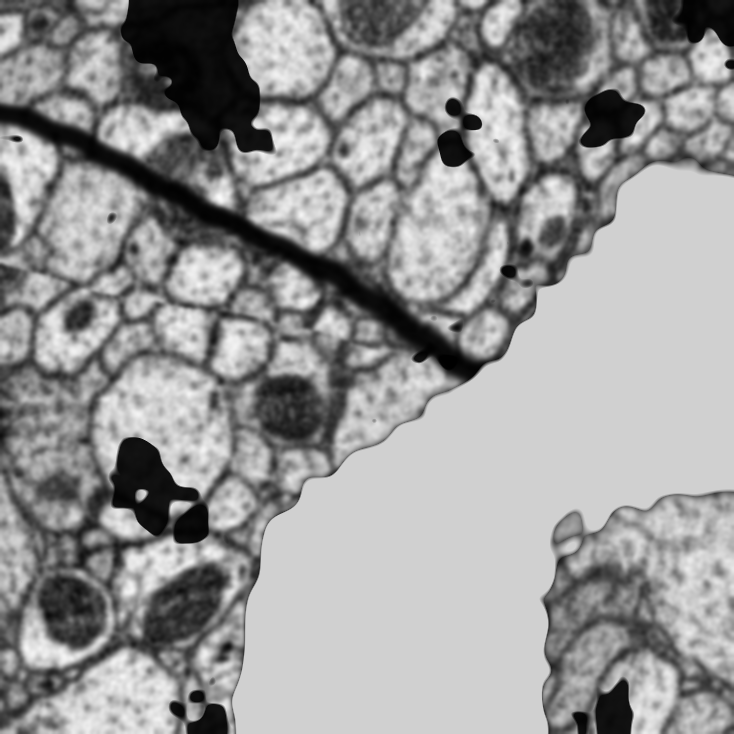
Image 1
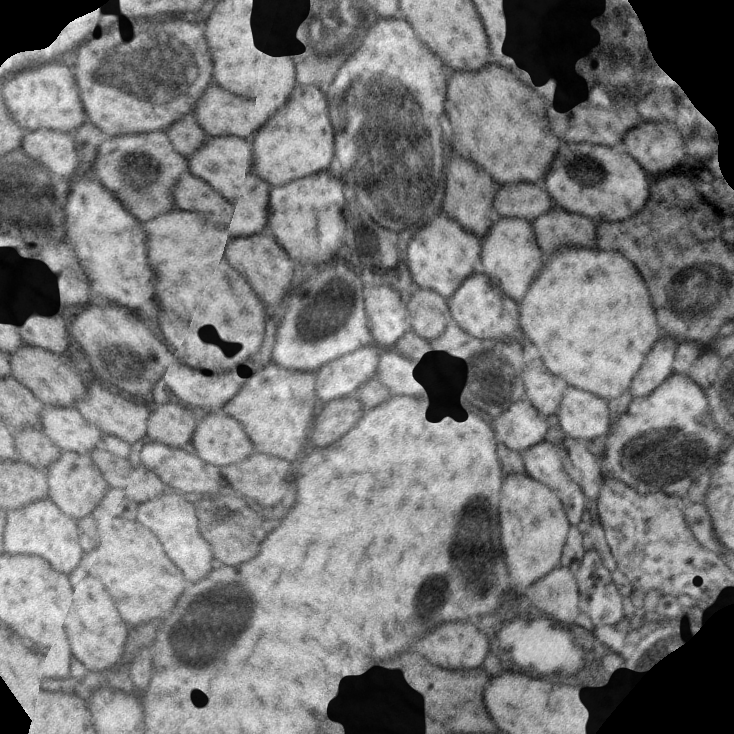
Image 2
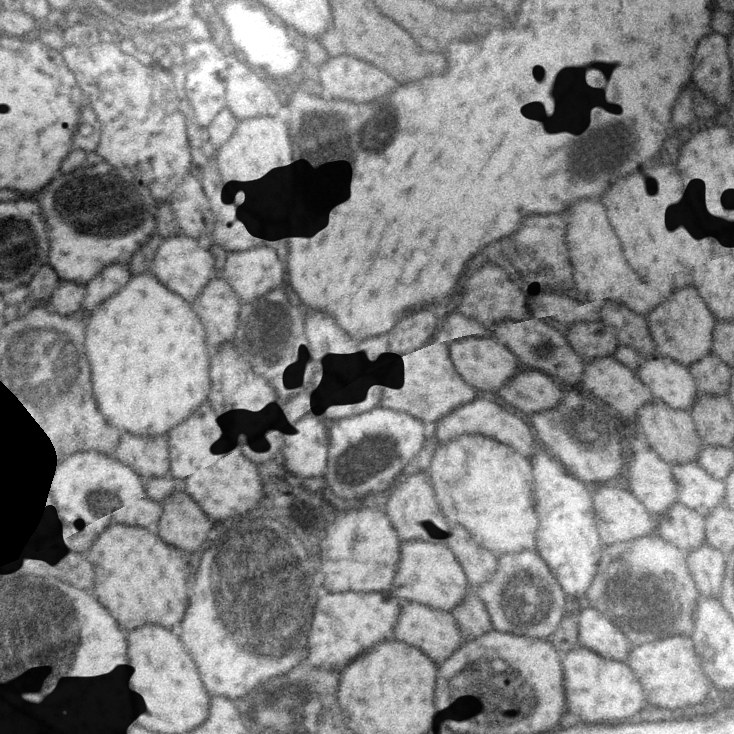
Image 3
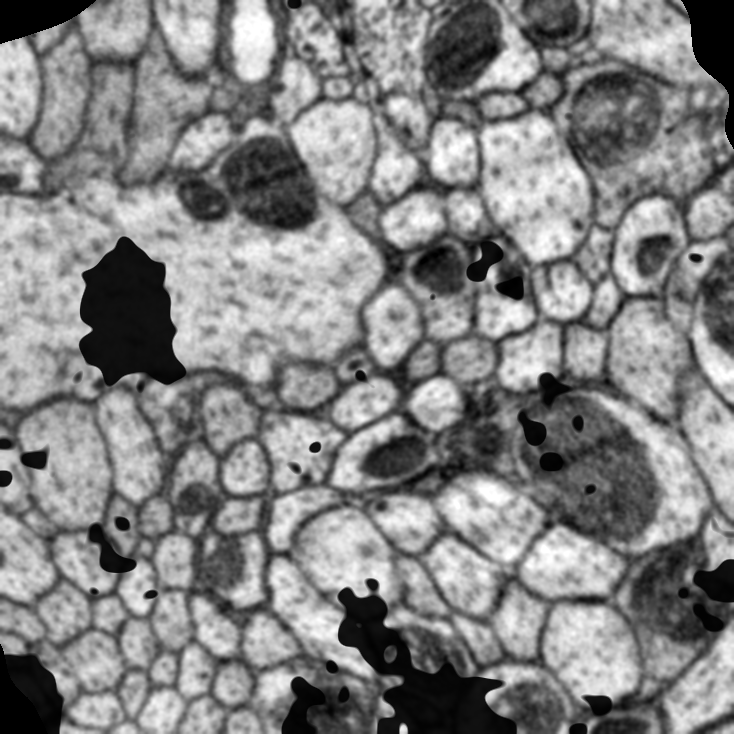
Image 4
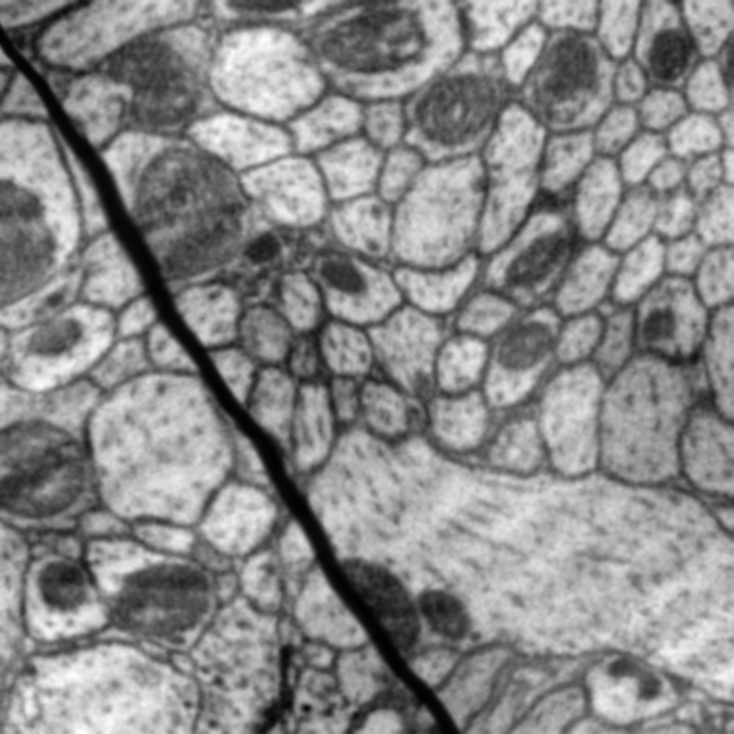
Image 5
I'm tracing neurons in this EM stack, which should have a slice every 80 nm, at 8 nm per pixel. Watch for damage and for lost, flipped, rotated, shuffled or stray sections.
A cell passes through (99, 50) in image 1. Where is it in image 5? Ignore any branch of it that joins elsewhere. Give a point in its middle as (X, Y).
(98, 101)

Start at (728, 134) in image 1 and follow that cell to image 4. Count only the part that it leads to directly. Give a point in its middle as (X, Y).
(133, 688)

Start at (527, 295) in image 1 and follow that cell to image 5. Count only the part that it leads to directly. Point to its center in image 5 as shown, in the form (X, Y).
(488, 314)

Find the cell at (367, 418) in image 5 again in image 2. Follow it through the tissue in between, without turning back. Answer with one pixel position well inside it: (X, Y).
(340, 415)

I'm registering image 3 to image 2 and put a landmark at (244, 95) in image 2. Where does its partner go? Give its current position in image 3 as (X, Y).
(414, 651)

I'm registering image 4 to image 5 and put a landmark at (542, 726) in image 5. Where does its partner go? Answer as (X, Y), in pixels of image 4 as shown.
(60, 101)

